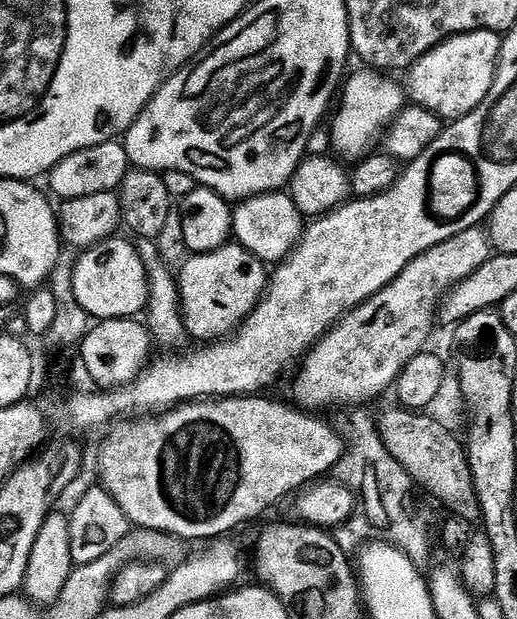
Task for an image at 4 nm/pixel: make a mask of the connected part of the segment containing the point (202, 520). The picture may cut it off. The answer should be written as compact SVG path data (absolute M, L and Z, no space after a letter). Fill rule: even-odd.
M208 418L188 420L168 436L154 468L158 468L158 492L162 502L170 514L176 516L176 524L180 522L188 528L200 528L220 518L236 498L244 480L244 460L236 438L226 426Z

